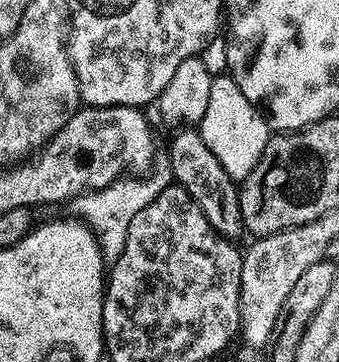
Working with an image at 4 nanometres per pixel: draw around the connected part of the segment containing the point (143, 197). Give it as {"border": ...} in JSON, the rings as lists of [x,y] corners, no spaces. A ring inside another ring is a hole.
{"border":[[[164,161],[160,164],[157,162],[154,170],[147,177],[128,178],[121,177],[109,187],[81,193],[70,203],[70,208],[72,207],[73,213],[76,214],[73,216],[85,227],[89,227],[92,234],[96,236],[96,241],[100,244],[100,253],[105,264],[108,265],[116,263],[122,249],[126,249],[126,233],[130,233],[130,221],[134,221],[134,213],[146,209],[146,205],[150,205],[150,201],[154,201],[154,197],[158,197],[158,193],[162,193],[162,189],[169,186],[169,164]],[[148,177],[149,179],[144,179]]]}

